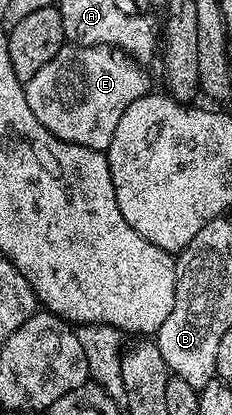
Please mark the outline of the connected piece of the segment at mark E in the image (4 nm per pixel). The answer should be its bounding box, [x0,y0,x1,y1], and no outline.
[24,42,151,152]

